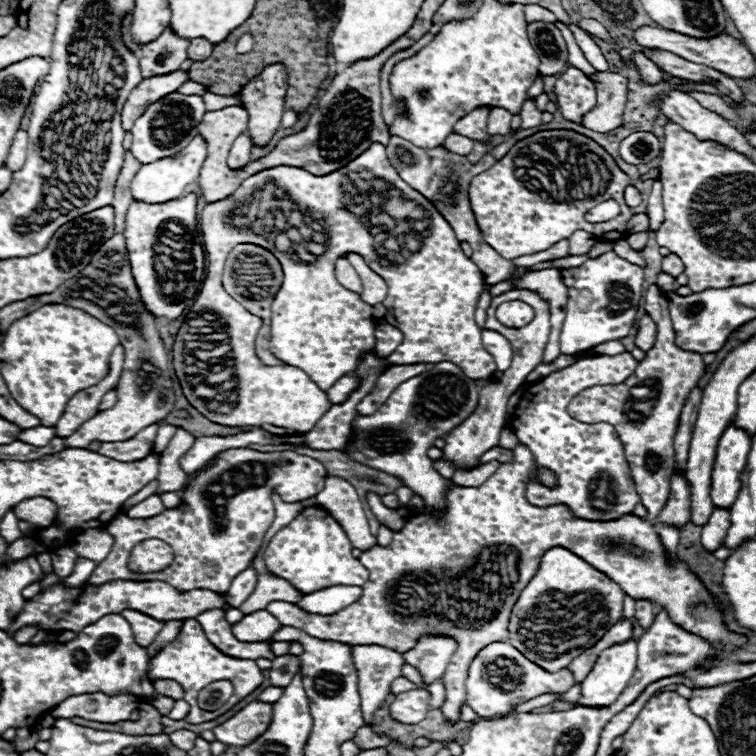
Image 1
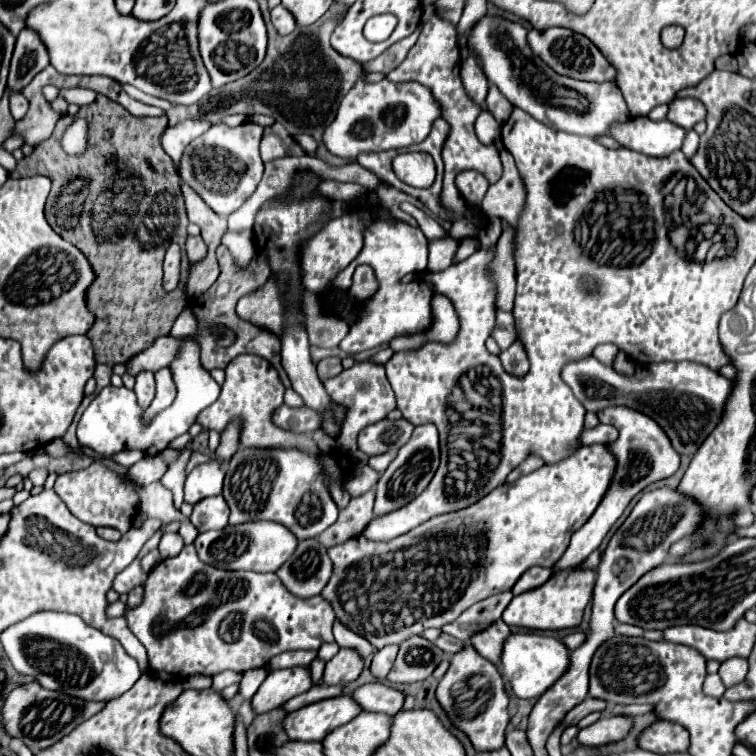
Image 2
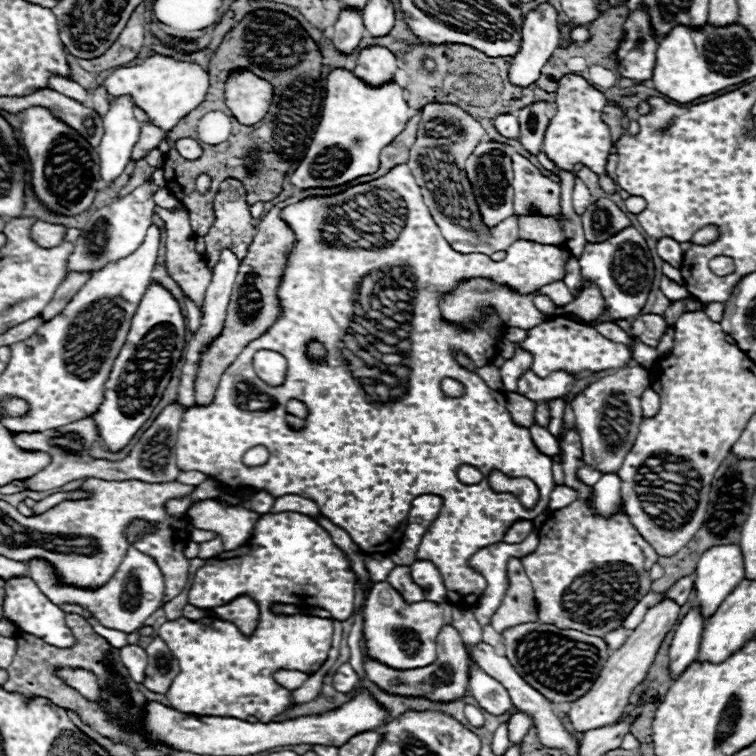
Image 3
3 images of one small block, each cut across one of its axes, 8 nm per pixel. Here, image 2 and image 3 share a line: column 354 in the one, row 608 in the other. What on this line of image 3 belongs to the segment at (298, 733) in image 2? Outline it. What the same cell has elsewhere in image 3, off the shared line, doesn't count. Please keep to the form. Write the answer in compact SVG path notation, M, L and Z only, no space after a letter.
M738 544L708 548L696 566L694 588L704 618L710 618L720 602L744 578L744 556Z

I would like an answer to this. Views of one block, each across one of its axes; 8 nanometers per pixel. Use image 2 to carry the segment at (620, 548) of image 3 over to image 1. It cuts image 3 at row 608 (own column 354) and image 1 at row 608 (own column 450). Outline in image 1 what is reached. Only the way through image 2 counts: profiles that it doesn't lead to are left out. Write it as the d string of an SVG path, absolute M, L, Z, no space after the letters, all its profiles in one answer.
M560 546L550 548L542 556L538 572L534 574L534 578L528 582L528 586L520 592L520 598L516 600L516 606L508 622L508 630L510 630L508 642L516 650L520 650L528 660L536 662L544 670L558 672L564 666L568 666L576 656L580 656L584 650L592 648L608 632L608 628L622 618L622 600L624 600L622 588L616 582L612 582L606 574L598 572L596 568L592 568L588 562L584 562L582 558L578 558L566 548Z

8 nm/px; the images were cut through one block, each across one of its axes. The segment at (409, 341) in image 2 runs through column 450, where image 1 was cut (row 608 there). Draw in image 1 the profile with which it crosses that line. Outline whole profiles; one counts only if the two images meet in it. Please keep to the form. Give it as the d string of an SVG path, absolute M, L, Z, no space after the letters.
M330 586L316 590L312 594L304 594L297 604L307 612L330 615L356 602L360 596L362 596L360 586Z

